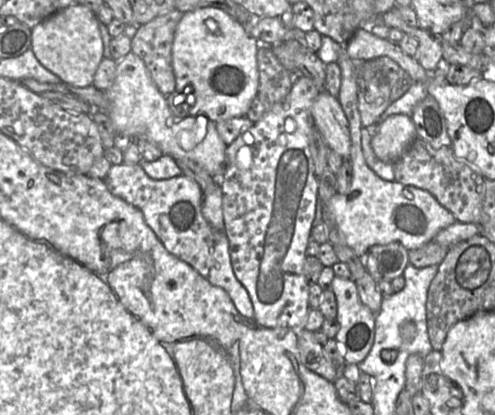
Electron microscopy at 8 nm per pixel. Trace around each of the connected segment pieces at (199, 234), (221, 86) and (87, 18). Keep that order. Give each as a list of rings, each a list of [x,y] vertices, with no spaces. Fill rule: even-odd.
[[[122,163],[112,165],[104,181],[111,194],[142,212],[145,222],[170,254],[191,266],[210,284],[224,290],[238,313],[253,319],[254,311],[249,294],[233,271],[226,232],[212,227],[203,216],[203,192],[194,180],[184,174],[155,180],[145,173],[140,164]]]
[[[207,7],[184,13],[174,34],[172,66],[175,91],[184,93],[188,85],[192,86],[195,101],[189,115],[204,115],[215,123],[246,116],[259,86],[258,48],[258,40],[223,10]]]
[[[82,4],[64,8],[46,18],[32,29],[31,48],[38,61],[57,75],[62,82],[88,87],[104,58],[102,36],[97,15]]]

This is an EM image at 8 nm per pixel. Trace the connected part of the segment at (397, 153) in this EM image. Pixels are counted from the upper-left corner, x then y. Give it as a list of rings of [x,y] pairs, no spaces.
[[[396,114],[375,125],[371,146],[379,160],[393,165],[416,138],[417,131],[412,118]]]

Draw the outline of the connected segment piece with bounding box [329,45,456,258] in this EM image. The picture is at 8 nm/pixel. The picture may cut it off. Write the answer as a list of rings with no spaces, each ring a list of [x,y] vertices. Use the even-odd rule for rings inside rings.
[[[342,45],[337,64],[341,70],[338,100],[349,123],[352,182],[346,194],[336,193],[329,201],[329,210],[347,245],[360,258],[364,258],[373,245],[399,242],[408,251],[429,243],[443,229],[456,222],[454,216],[429,192],[396,181],[388,182],[376,175],[366,164],[361,147],[361,118],[358,107],[356,68],[346,45]]]

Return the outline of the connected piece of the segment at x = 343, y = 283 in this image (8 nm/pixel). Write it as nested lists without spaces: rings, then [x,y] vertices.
[[[335,276],[332,291],[339,324],[335,339],[341,344],[347,364],[359,364],[368,355],[375,336],[375,315],[360,299],[355,281]]]

